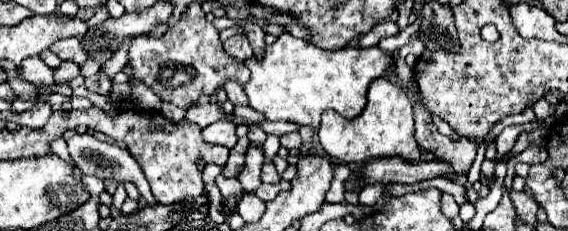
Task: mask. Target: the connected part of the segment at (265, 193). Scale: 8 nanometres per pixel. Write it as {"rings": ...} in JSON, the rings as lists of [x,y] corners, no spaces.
{"rings":[[[262,183],[259,186],[259,188],[255,191],[255,193],[264,202],[268,202],[271,201],[272,198],[275,198],[280,191],[281,191],[281,187],[279,184]]]}

